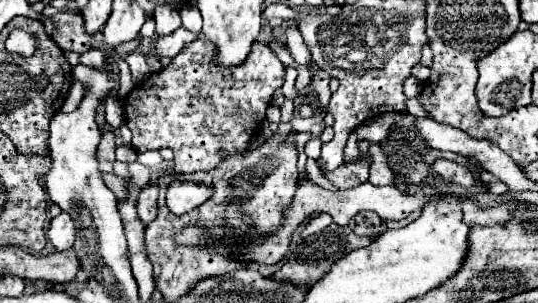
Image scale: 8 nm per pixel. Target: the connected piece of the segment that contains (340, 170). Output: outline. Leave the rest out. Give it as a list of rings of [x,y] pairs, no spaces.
[[[355,161],[349,165],[341,165],[335,171],[325,171],[323,173],[335,187],[339,189],[351,189],[367,181],[369,177],[369,165],[363,161]]]

